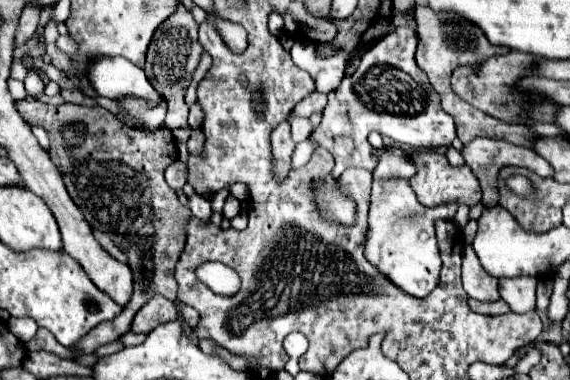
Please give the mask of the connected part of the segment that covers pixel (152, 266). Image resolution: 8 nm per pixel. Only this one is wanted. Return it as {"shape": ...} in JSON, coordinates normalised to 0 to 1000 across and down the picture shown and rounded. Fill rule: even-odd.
{"shape":[[[47,255],[30,266],[30,292],[51,329],[68,329],[82,345],[89,366],[86,413],[107,450],[125,524],[146,555],[156,592],[188,613],[226,676],[237,739],[230,792],[216,808],[216,824],[205,839],[174,850],[139,903],[125,908],[132,939],[160,934],[170,913],[223,876],[244,808],[268,776],[279,771],[300,792],[311,787],[304,713],[325,645],[325,592],[335,576],[332,545],[314,534],[311,508],[293,492],[286,466],[286,450],[311,418],[311,376],[296,339],[230,339],[181,282],[156,287],[128,271],[93,282]],[[114,371],[149,376],[139,387],[118,387]]]}

